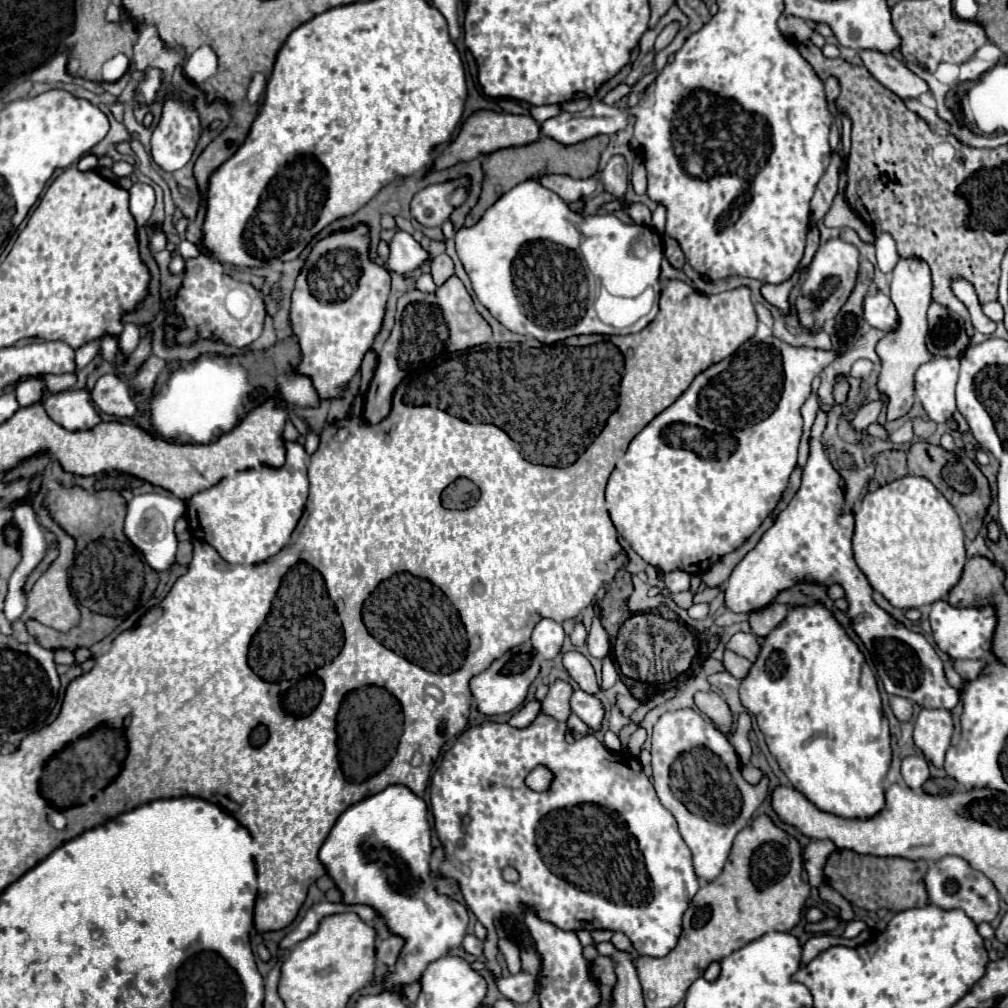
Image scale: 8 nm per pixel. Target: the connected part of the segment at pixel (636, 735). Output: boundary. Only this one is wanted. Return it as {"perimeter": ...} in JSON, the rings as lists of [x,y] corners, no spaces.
{"perimeter":[[[639,726],[639,728],[629,736],[629,740],[627,740],[627,750],[629,750],[633,756],[639,756],[645,738],[647,738],[647,730]]]}

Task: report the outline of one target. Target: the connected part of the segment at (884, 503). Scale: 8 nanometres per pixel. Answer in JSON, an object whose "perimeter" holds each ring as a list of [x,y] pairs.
{"perimeter":[[[903,476],[873,492],[867,492],[861,508],[855,512],[855,562],[867,576],[871,588],[881,592],[895,608],[901,610],[933,604],[949,594],[949,590],[959,582],[961,570],[967,562],[963,540],[965,534],[961,530],[955,508],[927,478],[921,476]]]}

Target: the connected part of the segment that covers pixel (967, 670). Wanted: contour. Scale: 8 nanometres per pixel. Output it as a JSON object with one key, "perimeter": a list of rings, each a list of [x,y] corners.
{"perimeter":[[[955,660],[953,666],[965,680],[975,680],[989,666],[989,660]]]}

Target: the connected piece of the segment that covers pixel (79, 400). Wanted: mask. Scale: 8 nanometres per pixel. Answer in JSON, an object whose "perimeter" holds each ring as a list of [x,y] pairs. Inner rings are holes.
{"perimeter":[[[69,388],[57,394],[47,392],[43,396],[43,406],[53,422],[71,432],[89,430],[101,422],[87,388]]]}

